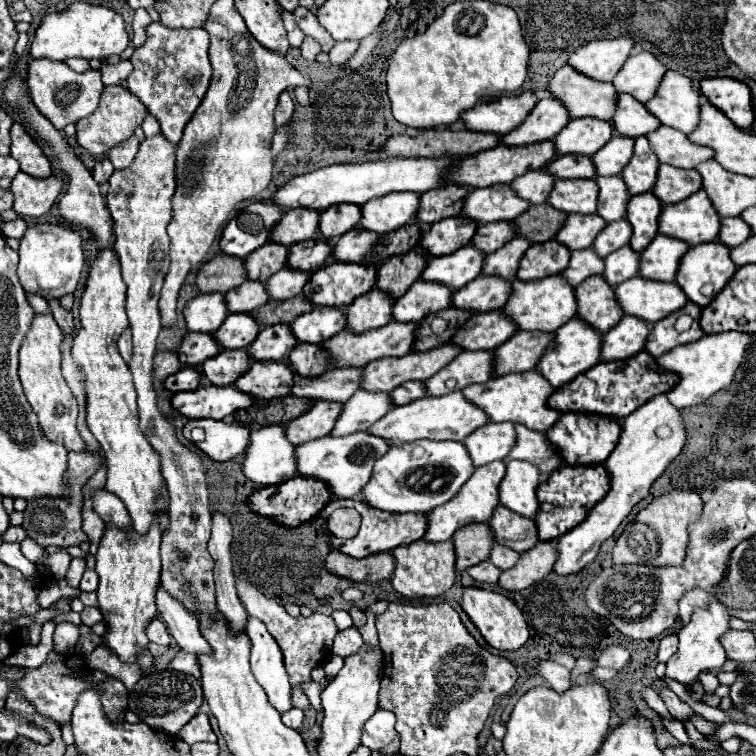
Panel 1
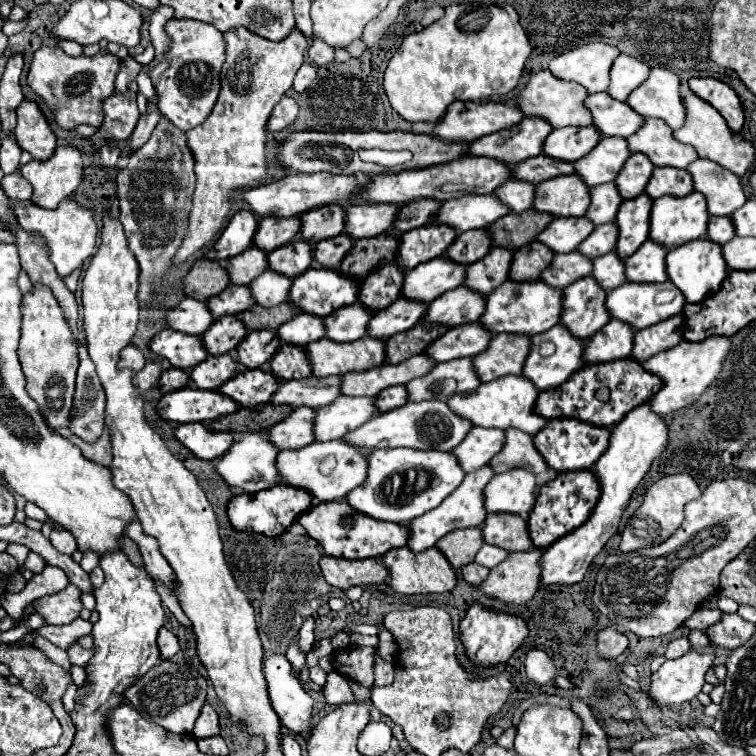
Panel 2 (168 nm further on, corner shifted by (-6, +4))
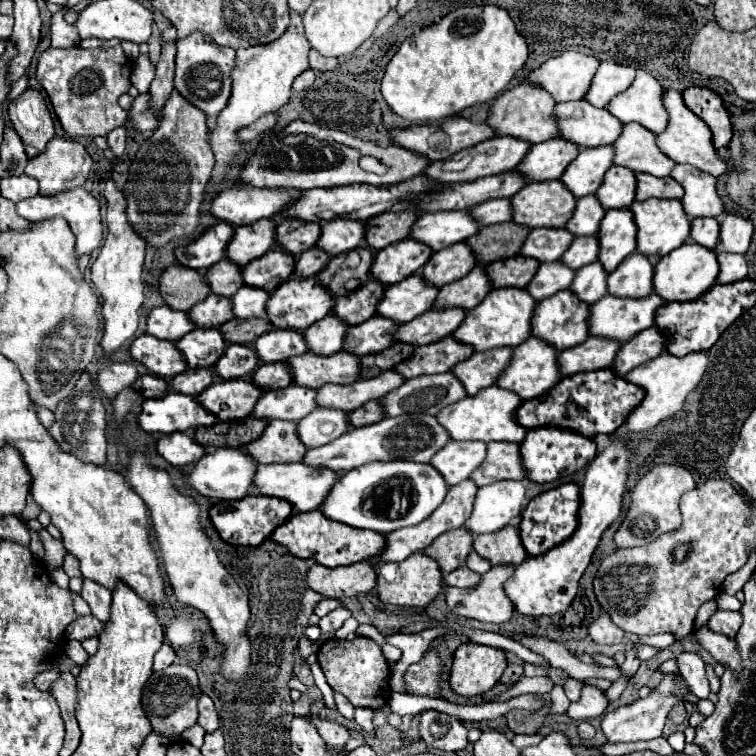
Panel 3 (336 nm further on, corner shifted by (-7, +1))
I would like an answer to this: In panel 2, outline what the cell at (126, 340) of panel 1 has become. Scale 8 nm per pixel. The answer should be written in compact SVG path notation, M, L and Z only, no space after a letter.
M129 344L129 346L125 346L121 350L119 368L131 368L131 370L139 372L143 366L145 366L145 356L143 356L143 352L135 344Z

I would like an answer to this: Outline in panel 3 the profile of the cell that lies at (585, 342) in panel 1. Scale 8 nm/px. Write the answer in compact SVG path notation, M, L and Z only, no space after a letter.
M528 337L524 343L520 343L512 349L510 365L498 375L496 385L502 389L508 389L508 391L514 391L522 401L540 397L542 393L552 389L562 379L556 357L558 357L558 351L554 347L548 347L548 343L544 343L540 339Z

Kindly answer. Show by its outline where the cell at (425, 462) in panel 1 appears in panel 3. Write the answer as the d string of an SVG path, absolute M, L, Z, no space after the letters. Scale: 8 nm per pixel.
M368 463L344 473L334 483L332 491L328 491L320 511L332 521L386 535L390 531L424 521L444 501L446 493L448 485L444 483L444 477L428 463Z

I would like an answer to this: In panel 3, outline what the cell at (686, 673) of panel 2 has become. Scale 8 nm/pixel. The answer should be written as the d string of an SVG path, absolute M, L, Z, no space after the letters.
M664 675L664 681L646 699L638 699L630 705L622 705L604 715L602 731L606 735L606 741L608 743L630 743L630 741L650 741L650 739L662 737L662 727L664 727L666 715L680 701L678 695L682 695L682 693L688 693L686 683L674 681L672 675Z

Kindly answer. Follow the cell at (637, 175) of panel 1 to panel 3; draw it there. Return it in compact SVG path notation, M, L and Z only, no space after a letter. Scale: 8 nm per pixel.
M610 167L596 191L604 209L628 209L636 193L636 175L626 167Z

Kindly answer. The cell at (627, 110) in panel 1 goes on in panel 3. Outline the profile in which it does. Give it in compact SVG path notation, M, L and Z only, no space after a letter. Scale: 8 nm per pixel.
M568 101L556 105L556 121L560 123L562 139L578 147L610 145L618 139L622 125L606 109L592 107L586 101Z

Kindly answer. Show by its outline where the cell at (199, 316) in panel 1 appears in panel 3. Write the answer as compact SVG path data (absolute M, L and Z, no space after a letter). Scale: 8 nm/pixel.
M166 305L152 309L148 315L148 321L146 321L148 335L152 335L156 339L172 341L172 343L178 341L180 337L184 337L192 329L194 329L194 323L190 321L188 313L174 311Z

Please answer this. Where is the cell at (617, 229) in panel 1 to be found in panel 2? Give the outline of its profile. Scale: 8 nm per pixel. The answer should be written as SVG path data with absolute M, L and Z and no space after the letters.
M615 222L601 224L581 242L579 252L589 258L599 258L615 250L615 236L619 236L619 228L615 228Z

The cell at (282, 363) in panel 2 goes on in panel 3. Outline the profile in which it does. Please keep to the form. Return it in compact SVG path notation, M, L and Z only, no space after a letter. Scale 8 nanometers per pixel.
M272 363L272 365L260 365L256 371L252 371L250 375L252 383L256 383L256 387L260 387L262 391L270 391L270 389L284 389L288 385L292 385L292 375L286 363Z

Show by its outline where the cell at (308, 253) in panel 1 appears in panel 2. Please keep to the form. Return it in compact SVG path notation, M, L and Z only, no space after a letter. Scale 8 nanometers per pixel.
M295 240L291 244L285 244L283 248L277 248L269 252L269 268L285 274L289 278L295 278L311 268L313 262L313 248L305 240Z

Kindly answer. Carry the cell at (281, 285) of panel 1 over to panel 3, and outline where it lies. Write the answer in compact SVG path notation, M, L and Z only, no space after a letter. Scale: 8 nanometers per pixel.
M240 287L236 295L230 297L232 301L232 313L238 319L250 319L250 317L266 317L264 305L268 301L268 293L256 287Z

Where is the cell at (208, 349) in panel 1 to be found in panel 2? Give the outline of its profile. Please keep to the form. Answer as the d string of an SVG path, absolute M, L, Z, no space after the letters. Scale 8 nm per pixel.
M171 328L161 330L149 346L155 354L167 358L175 368L181 370L191 370L195 364L203 362L209 356L207 348L203 348L201 336L183 334Z

